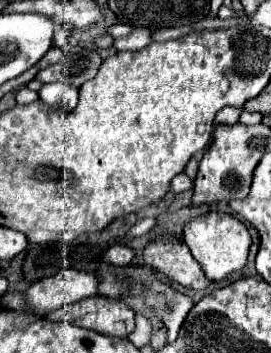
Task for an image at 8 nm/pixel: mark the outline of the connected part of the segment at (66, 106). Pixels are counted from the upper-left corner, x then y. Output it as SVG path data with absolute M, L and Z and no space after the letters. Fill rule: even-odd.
M55 82L55 84L43 84L39 90L39 98L43 104L47 104L51 110L63 110L71 112L77 106L77 88L65 84L65 82Z

